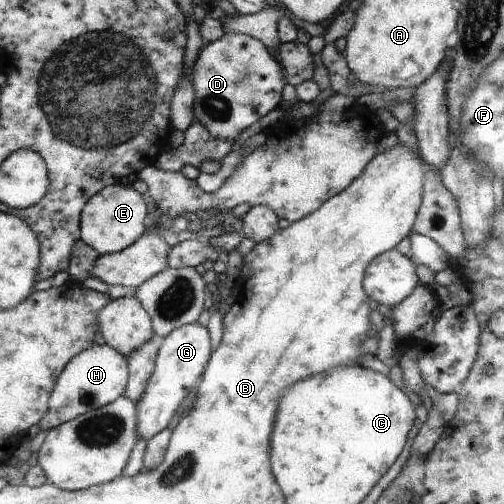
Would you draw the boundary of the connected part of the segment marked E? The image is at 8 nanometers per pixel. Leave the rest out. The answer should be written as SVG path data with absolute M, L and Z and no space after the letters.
M126 182L107 186L85 206L80 221L82 241L92 247L98 255L128 249L145 234L148 216L147 202L140 192L129 187Z

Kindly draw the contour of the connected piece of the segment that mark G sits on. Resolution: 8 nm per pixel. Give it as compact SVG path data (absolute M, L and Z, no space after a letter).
M186 324L183 328L171 332L167 338L161 340L161 350L157 357L155 373L149 378L149 384L141 400L136 403L137 410L137 441L151 440L162 430L165 430L181 404L185 402L185 396L191 388L195 388L197 378L204 374L205 364L211 354L211 342L209 334L203 326Z

